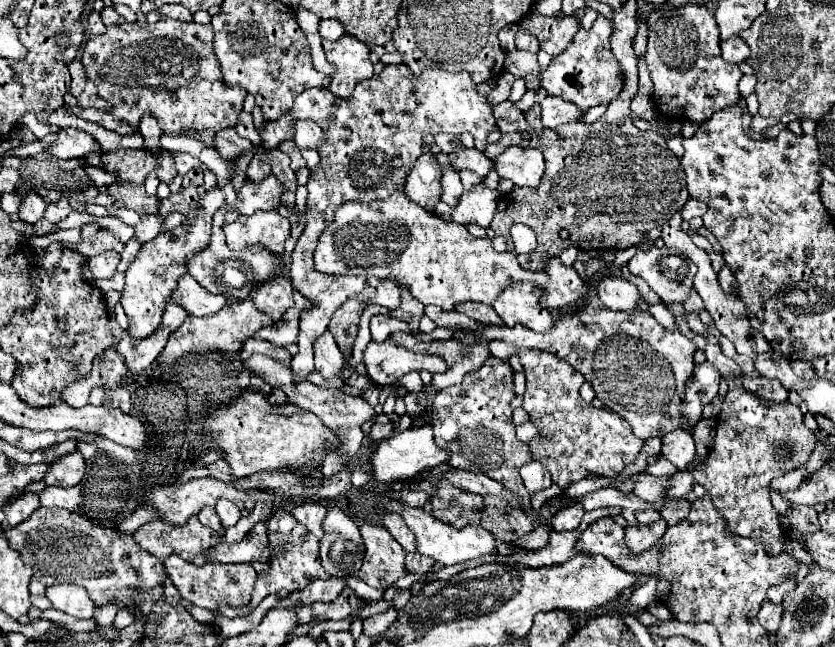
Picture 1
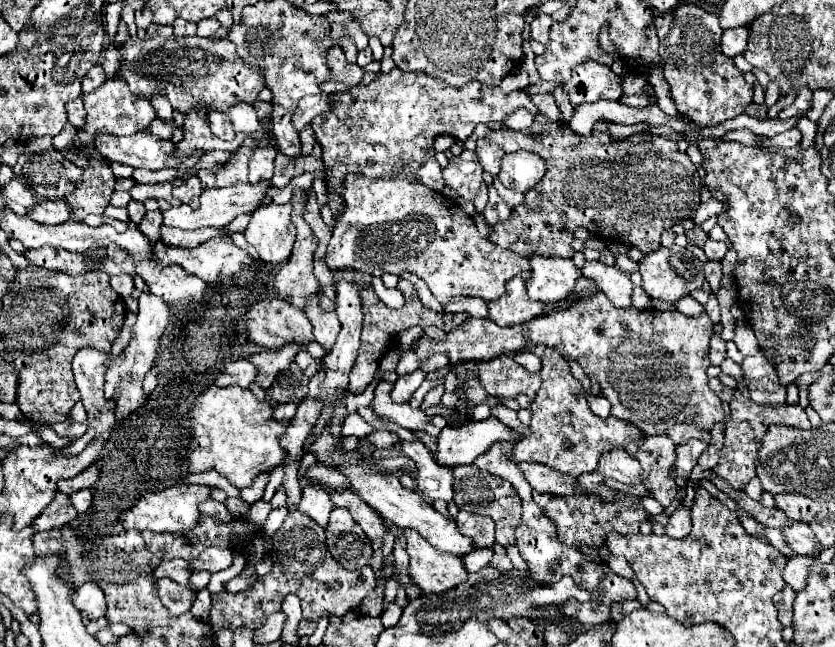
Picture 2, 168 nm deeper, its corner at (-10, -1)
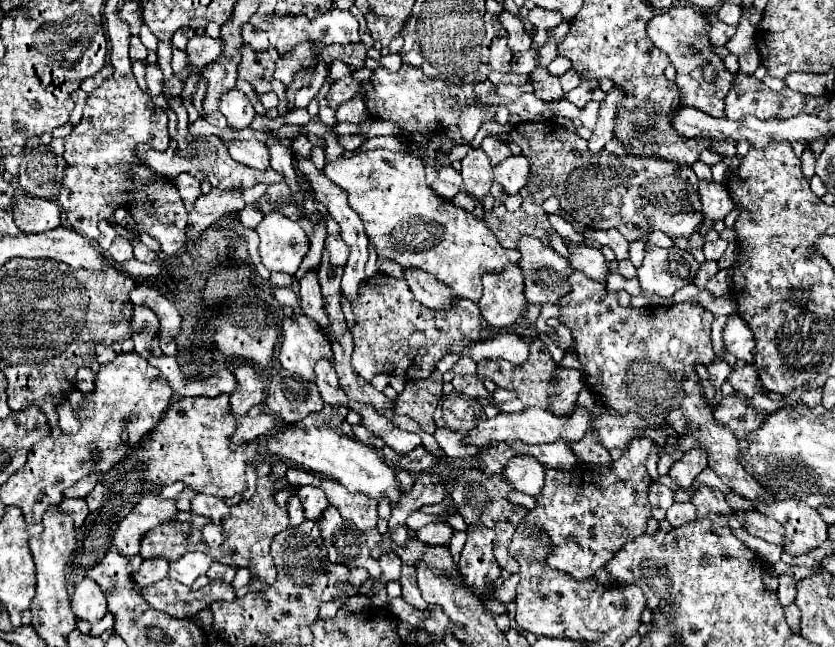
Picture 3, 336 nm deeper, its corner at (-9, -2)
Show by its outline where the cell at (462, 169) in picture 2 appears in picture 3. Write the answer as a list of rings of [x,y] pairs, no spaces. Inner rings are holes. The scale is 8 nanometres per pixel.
[[[482,149],[468,151],[468,155],[462,159],[460,175],[464,179],[464,191],[476,197],[478,201],[482,201],[488,195],[490,185],[494,181],[490,159],[482,153]]]

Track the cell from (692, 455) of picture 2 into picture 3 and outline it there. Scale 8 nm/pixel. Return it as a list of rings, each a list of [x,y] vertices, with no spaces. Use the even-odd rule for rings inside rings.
[[[690,449],[684,453],[684,457],[680,461],[676,461],[670,467],[670,479],[680,485],[680,487],[690,487],[694,477],[708,465],[706,463],[706,453],[702,449]]]

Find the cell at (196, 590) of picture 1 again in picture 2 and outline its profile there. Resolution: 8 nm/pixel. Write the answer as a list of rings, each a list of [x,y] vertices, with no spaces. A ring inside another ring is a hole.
[[[169,560],[169,562],[161,562],[155,570],[153,570],[153,578],[159,580],[159,578],[171,578],[171,580],[177,580],[177,584],[181,586],[187,586],[189,584],[189,568],[187,568],[187,562],[185,560]]]

